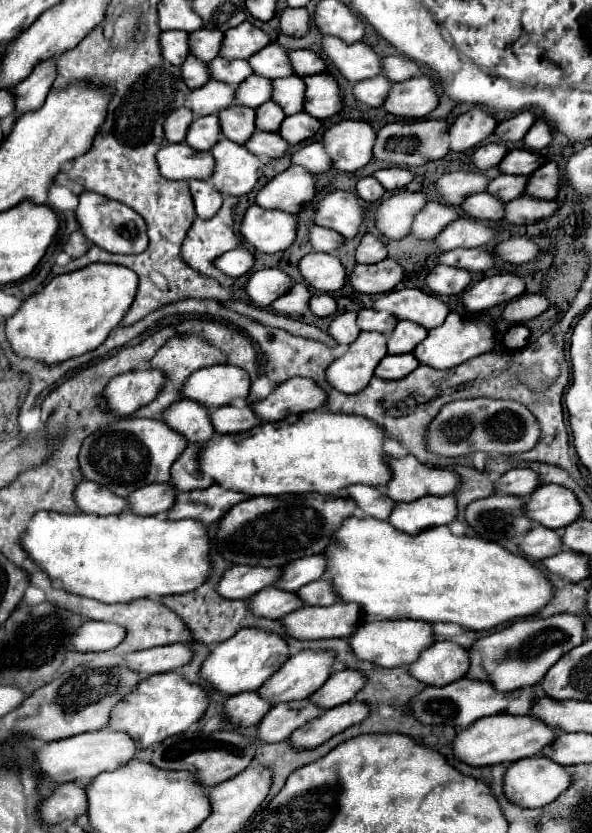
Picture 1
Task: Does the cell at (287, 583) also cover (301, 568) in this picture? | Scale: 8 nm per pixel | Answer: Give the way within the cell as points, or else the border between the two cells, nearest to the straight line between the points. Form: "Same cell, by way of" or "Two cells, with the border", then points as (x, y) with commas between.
Same cell, by way of (289, 583), (301, 579)

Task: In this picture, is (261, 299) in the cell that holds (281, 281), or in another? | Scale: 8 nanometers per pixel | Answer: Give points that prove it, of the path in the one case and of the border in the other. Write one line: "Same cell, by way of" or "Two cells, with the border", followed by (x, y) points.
Same cell, by way of (261, 289)

